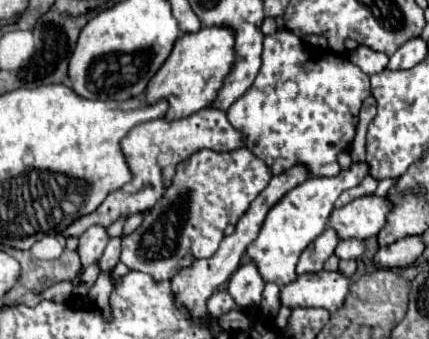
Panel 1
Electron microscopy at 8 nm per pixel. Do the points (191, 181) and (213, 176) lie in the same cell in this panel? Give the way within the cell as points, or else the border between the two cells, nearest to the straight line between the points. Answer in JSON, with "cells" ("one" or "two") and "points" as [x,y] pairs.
{"cells":"one","points":[[201,177]]}

